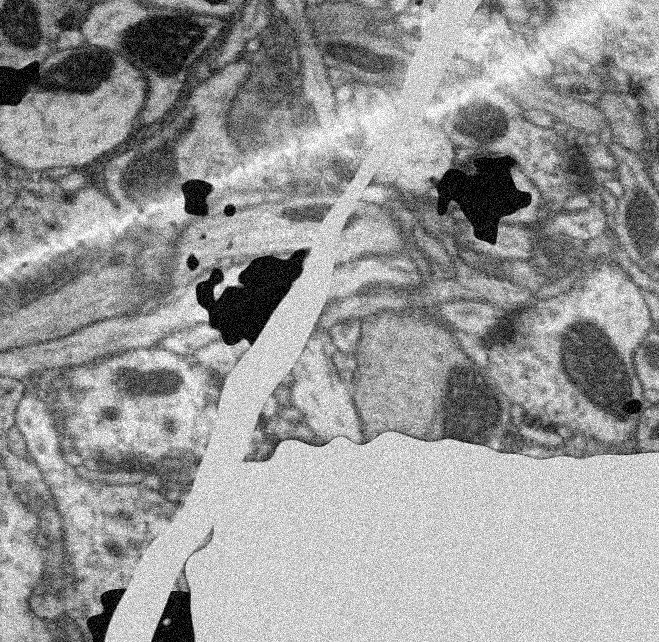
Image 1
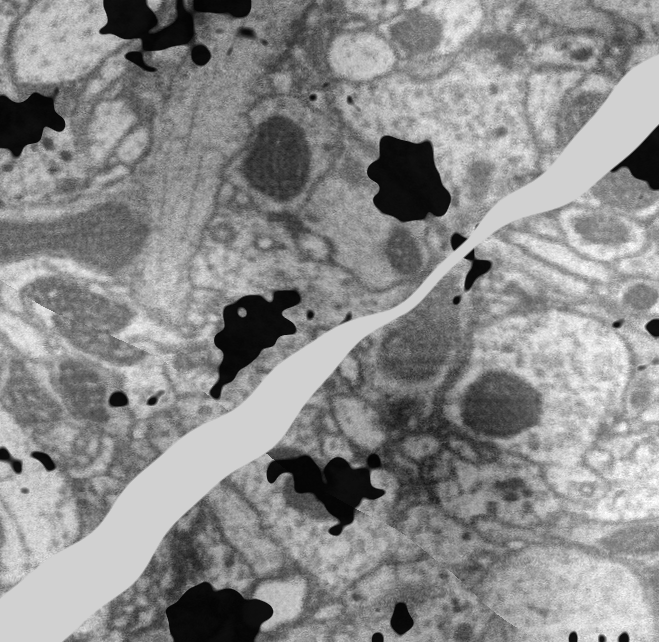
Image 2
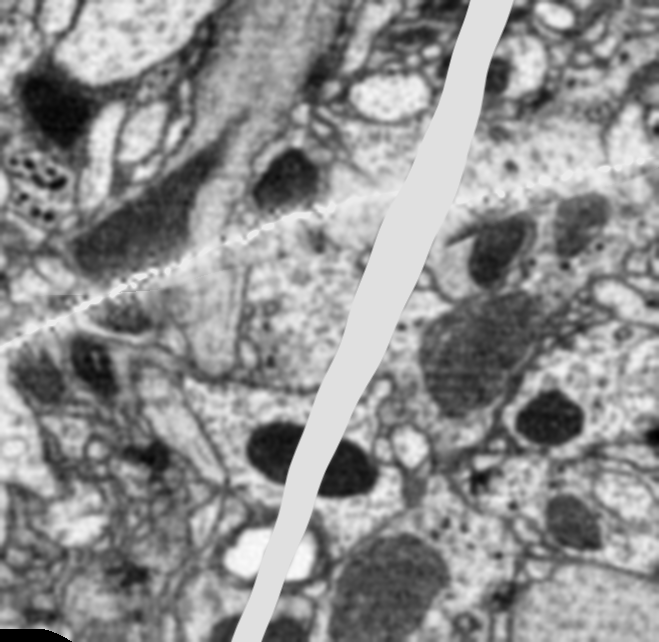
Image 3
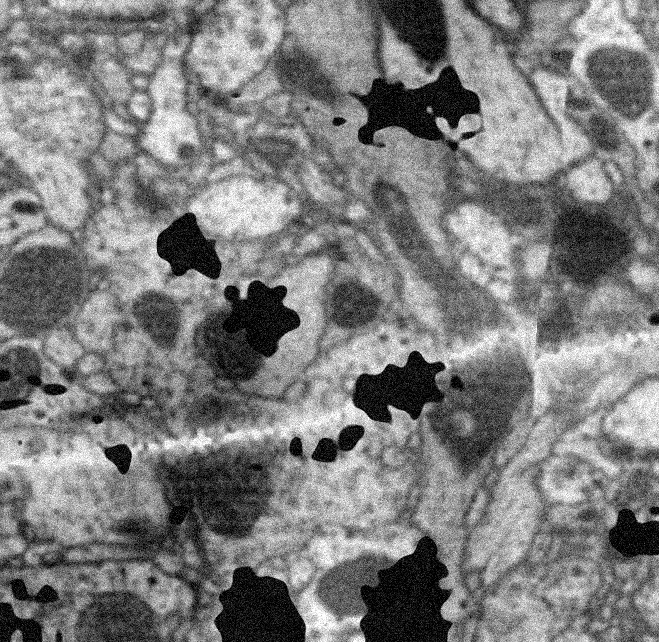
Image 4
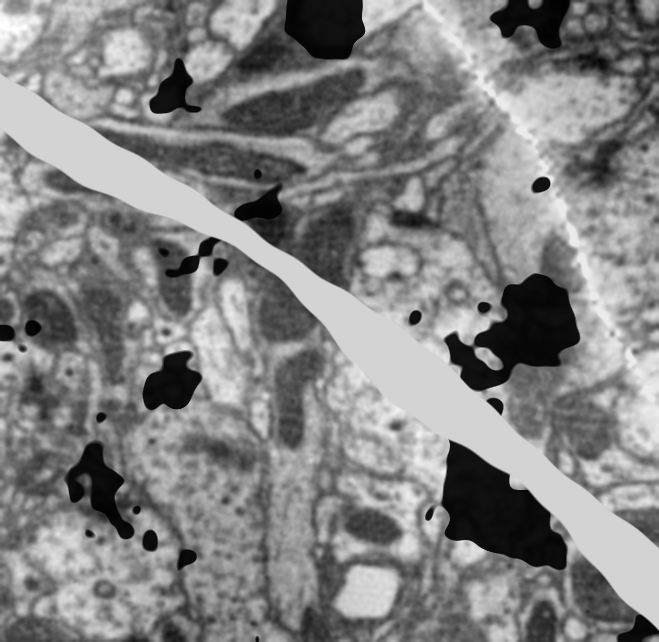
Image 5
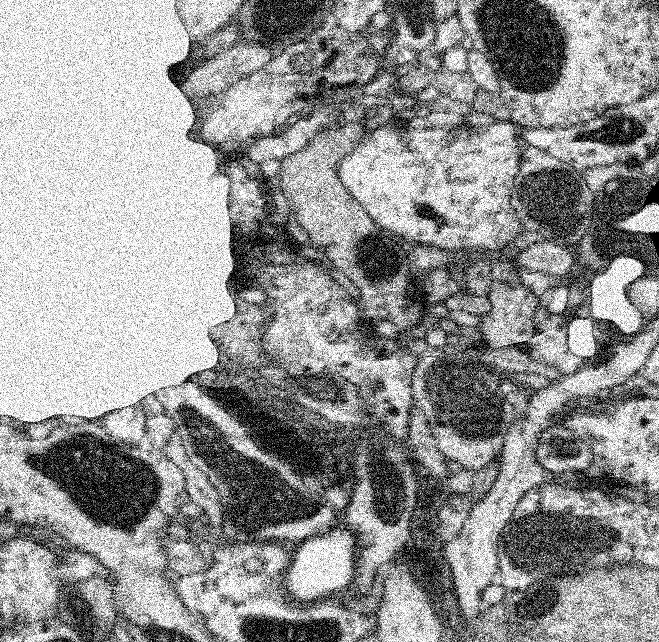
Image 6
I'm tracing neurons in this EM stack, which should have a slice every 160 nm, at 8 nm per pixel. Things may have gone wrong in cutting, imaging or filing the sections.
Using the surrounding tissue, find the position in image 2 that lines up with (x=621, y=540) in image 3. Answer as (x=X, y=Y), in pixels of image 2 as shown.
(x=574, y=518)

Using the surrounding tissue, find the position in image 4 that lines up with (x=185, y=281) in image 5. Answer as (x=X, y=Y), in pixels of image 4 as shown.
(x=567, y=405)

